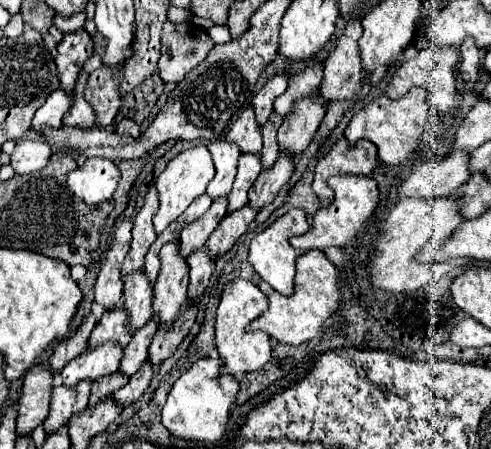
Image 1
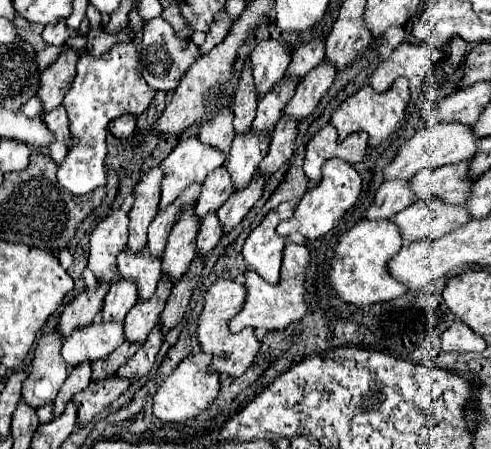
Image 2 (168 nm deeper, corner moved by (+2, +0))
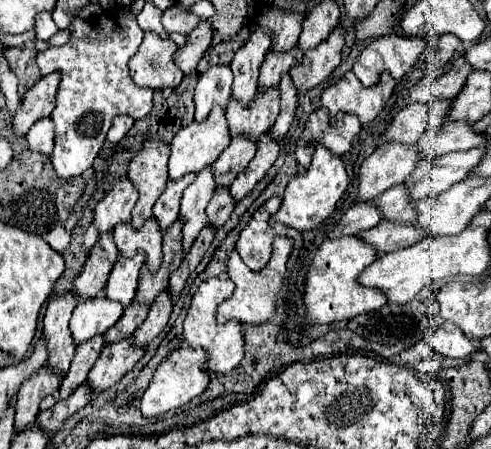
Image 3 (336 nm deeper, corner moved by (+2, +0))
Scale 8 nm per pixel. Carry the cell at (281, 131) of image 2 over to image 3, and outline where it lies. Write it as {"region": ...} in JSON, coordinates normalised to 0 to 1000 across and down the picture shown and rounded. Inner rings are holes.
{"region":[[[574,167],[566,198],[570,198],[570,256],[558,274],[558,283],[546,292],[562,318],[570,318],[582,305],[582,296],[603,261],[603,198],[595,189],[591,167]]]}

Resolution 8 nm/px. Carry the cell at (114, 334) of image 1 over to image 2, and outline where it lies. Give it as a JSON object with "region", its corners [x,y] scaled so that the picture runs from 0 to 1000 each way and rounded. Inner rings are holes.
{"region":[[[240,617],[232,635],[224,635],[224,648],[212,666],[208,702],[212,715],[253,715],[257,697],[277,679],[281,670],[281,639],[273,626],[257,626],[253,617]]]}

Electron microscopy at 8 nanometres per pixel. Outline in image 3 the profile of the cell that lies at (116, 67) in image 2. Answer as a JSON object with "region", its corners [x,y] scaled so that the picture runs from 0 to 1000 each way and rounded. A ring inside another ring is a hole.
{"region":[[[236,11],[187,47],[151,42],[143,69],[147,82],[134,100],[77,118],[77,149],[86,167],[94,167],[94,140],[110,145],[106,158],[126,163],[114,238],[102,256],[114,278],[114,323],[102,354],[114,390],[126,399],[163,394],[171,381],[187,376],[191,354],[216,314],[228,261],[253,252],[273,265],[297,261],[310,243],[314,212],[310,198],[273,189],[261,163],[261,136],[277,122],[293,78],[261,16]]]}

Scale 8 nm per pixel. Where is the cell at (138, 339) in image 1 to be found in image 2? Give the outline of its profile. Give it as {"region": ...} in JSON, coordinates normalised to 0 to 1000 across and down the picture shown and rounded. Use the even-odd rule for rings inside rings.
{"region":[[[330,612],[314,648],[314,661],[297,670],[281,670],[273,688],[265,688],[253,715],[253,746],[261,759],[297,759],[305,733],[326,715],[326,697],[334,693],[350,635],[354,630],[338,612]]]}

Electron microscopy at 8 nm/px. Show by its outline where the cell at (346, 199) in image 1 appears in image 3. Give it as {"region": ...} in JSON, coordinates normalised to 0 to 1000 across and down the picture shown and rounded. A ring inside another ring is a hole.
{"region":[[[644,323],[635,367],[623,376],[623,385],[591,399],[574,443],[574,465],[558,479],[558,492],[582,506],[595,506],[603,514],[631,514],[652,506],[664,492],[664,483],[672,483],[676,470],[684,465],[684,452],[705,430],[709,408],[713,408],[713,394],[705,385],[697,354],[672,341],[664,327]]]}

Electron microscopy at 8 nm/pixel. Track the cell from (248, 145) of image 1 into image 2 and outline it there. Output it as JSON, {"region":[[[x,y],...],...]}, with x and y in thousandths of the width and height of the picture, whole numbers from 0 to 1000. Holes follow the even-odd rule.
{"region":[[[509,131],[501,136],[493,163],[489,163],[489,180],[481,189],[477,203],[477,225],[473,225],[473,243],[477,243],[477,287],[481,296],[501,296],[513,283],[513,269],[521,261],[521,194],[517,194],[517,176],[513,176],[513,154],[509,154]]]}

